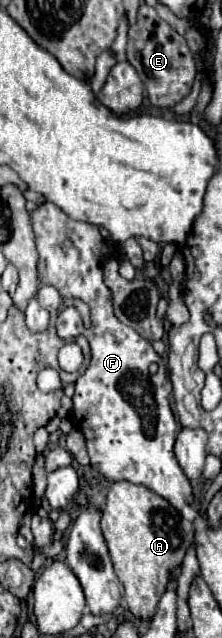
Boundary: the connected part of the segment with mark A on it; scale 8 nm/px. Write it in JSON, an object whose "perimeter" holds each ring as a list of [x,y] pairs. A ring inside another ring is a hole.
{"perimeter":[[[120,481],[120,483],[110,485],[110,489],[108,489],[106,507],[102,511],[102,533],[104,533],[106,545],[110,549],[114,571],[116,571],[120,583],[124,585],[124,599],[130,607],[132,615],[138,619],[150,621],[156,615],[156,605],[160,603],[160,597],[166,593],[168,581],[172,581],[172,577],[178,579],[182,559],[192,541],[190,533],[186,529],[182,529],[180,513],[166,499],[152,493],[144,485]]]}

